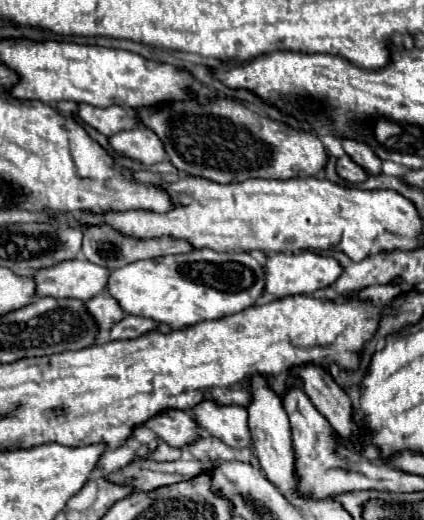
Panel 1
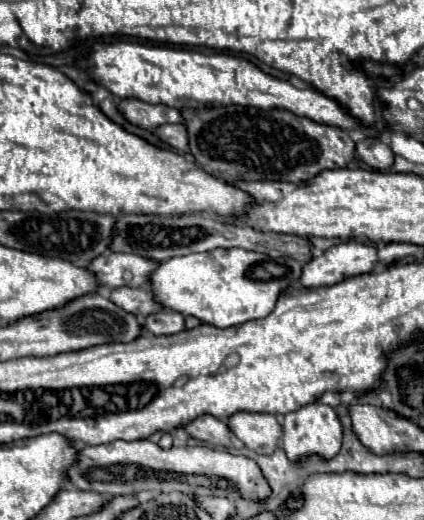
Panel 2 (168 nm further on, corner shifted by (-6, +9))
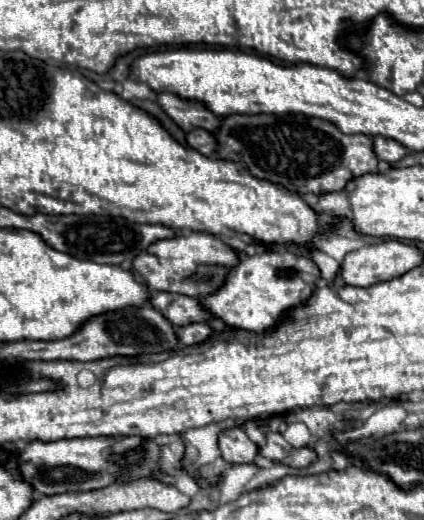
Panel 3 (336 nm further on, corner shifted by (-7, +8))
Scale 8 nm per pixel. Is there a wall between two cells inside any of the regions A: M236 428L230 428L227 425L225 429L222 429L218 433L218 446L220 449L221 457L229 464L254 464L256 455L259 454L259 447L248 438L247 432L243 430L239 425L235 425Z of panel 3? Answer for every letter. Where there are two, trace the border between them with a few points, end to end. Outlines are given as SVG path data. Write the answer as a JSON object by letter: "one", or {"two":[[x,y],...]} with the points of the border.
{"A":"one"}

